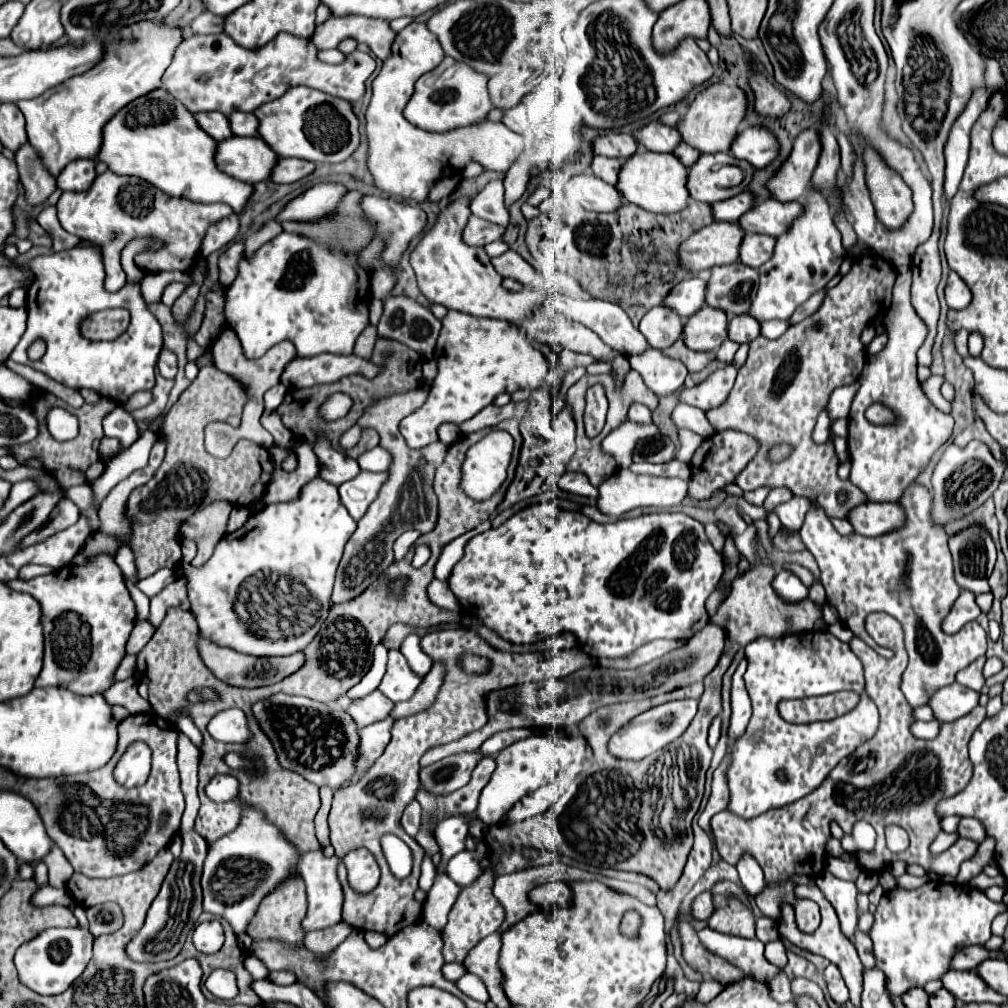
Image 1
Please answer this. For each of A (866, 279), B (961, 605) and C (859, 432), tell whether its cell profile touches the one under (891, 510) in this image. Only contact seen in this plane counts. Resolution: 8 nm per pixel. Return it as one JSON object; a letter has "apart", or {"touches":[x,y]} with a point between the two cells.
{"A":{"touches":[854,508]},"B":"apart","C":{"touches":[883,501]}}

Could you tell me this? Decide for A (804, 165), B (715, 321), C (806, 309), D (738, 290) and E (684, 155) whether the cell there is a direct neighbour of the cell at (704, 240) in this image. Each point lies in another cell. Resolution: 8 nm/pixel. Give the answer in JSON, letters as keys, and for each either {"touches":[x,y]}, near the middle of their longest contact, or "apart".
{"A":"apart","B":"apart","C":"apart","D":{"touches":[723,264]},"E":"apart"}

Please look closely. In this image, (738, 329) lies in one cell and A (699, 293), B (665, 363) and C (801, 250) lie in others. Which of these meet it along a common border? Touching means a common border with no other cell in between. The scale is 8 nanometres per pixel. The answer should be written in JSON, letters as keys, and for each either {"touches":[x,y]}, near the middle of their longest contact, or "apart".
{"A":"apart","B":"apart","C":{"touches":[754,317]}}

